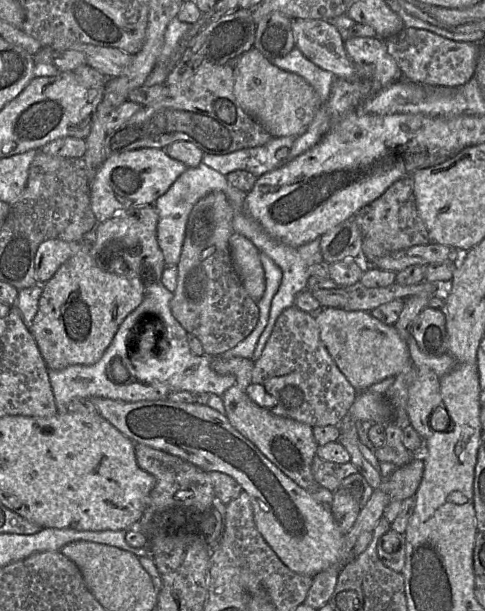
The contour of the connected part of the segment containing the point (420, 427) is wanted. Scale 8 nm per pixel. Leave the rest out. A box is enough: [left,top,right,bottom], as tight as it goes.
[407,367,441,440]

